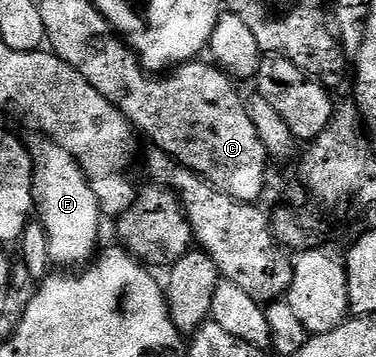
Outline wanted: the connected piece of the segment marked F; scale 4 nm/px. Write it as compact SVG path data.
M31 140L28 145L30 157L34 160L34 200L37 216L50 240L51 258L57 264L59 261L62 267L85 266L99 248L98 228L104 222L102 208L98 206L86 173L76 159L55 141L37 140Z

